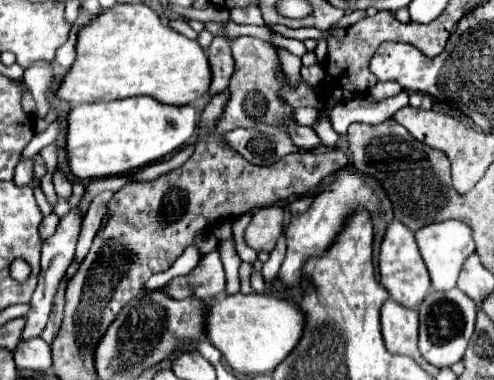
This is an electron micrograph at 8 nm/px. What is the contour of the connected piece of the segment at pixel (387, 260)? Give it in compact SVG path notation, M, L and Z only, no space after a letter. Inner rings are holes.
M394 220L388 224L382 248L380 248L380 282L390 292L390 298L394 298L398 304L406 308L418 308L426 294L430 292L430 276L424 266L424 260L418 252L414 232L404 226L402 222Z

